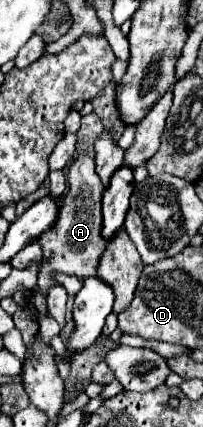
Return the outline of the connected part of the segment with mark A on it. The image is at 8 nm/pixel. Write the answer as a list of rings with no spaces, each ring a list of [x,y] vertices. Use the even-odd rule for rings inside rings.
[[[79,157],[79,159],[75,159],[75,161],[71,163],[71,167],[69,167],[69,173],[67,173],[67,185],[69,185],[69,189],[67,189],[67,193],[65,193],[65,197],[63,197],[61,217],[59,217],[57,225],[53,225],[53,229],[45,231],[45,233],[37,239],[39,245],[41,245],[41,249],[43,249],[43,257],[45,257],[43,263],[41,263],[41,267],[39,267],[39,277],[37,277],[37,289],[41,291],[43,297],[47,297],[47,291],[49,291],[51,287],[61,285],[61,283],[57,283],[57,279],[55,279],[57,273],[71,275],[71,277],[77,277],[77,279],[87,279],[87,277],[97,275],[97,267],[99,267],[99,261],[101,261],[101,253],[105,251],[105,245],[107,245],[107,241],[105,241],[105,237],[103,237],[103,233],[101,233],[101,229],[103,229],[101,197],[103,197],[105,187],[103,187],[101,179],[99,179],[97,173],[95,173],[95,161],[89,159],[89,157]]]

